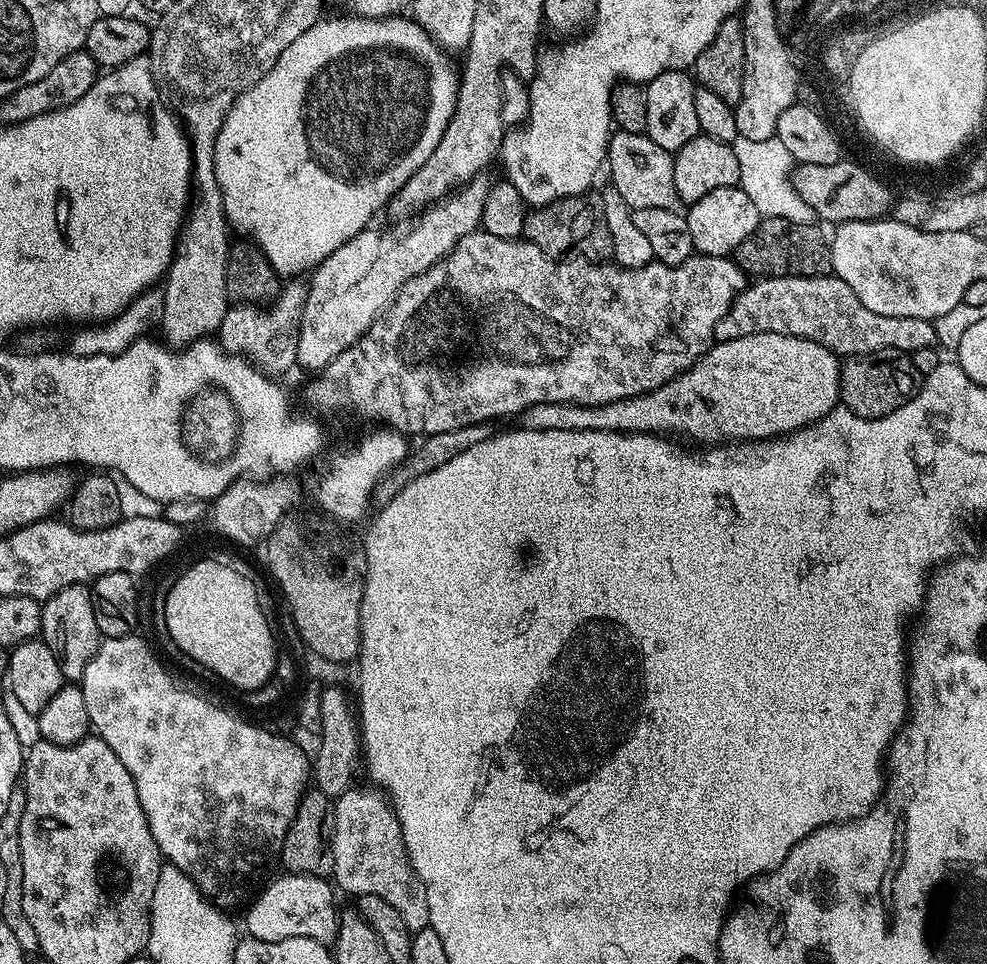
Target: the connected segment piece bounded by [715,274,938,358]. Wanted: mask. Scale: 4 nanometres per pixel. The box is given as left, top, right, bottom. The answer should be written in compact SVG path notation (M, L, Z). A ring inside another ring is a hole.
M835 274L826 276L769 276L749 283L737 294L732 305L722 314L715 339L746 338L746 334L786 334L806 338L826 346L837 357L861 356L890 350L911 354L914 350L936 348L936 326L922 318L898 318L874 314L862 306L858 294Z

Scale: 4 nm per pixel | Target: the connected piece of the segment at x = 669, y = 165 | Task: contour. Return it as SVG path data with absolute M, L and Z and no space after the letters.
M613 131L608 138L606 172L612 175L610 186L622 194L628 208L638 210L677 210L681 207L678 190L674 190L673 153L662 150L647 134Z

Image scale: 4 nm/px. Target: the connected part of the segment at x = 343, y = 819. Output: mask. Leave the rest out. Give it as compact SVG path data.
M353 786L335 797L332 805L334 866L331 879L340 892L349 892L352 898L386 898L386 902L402 914L402 922L406 922L408 931L415 933L429 927L430 906L426 902L426 890L408 861L400 823L391 803L379 791L376 792Z

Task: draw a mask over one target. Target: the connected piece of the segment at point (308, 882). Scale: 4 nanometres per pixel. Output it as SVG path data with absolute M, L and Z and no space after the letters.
M280 874L269 885L267 883L247 907L247 935L260 941L306 937L327 946L331 945L340 934L334 894L336 895L333 885L325 877Z

